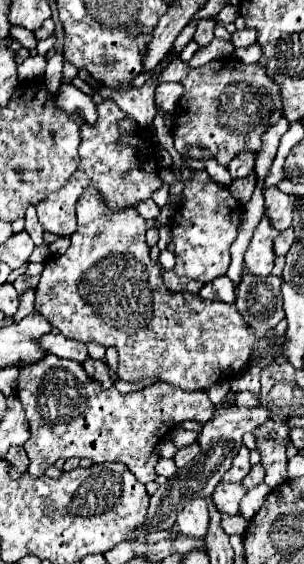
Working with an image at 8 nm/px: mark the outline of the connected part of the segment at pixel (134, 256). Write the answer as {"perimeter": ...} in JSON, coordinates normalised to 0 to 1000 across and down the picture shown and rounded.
{"perimeter":[[[286,340],[286,348],[260,351],[253,362],[253,390],[260,404],[227,418],[234,436],[207,454],[161,457],[135,496],[122,504],[115,546],[168,567],[181,582],[220,599],[260,606],[326,606],[339,613],[378,613],[391,624],[391,670],[411,677],[464,677],[477,670],[516,670],[516,677],[563,681],[576,688],[602,688],[609,695],[688,691],[694,681],[760,670],[773,660],[799,656],[832,624],[859,631],[911,613],[905,638],[911,645],[944,645],[931,631],[938,621],[938,592],[898,606],[898,589],[872,599],[845,599],[826,592],[826,578],[799,567],[766,539],[688,535],[661,532],[655,521],[622,518],[563,518],[543,511],[530,496],[530,472],[497,461],[490,436],[477,429],[484,397],[457,383],[444,369],[411,369],[405,376],[352,376],[339,369],[339,355],[313,348],[313,340]]]}

